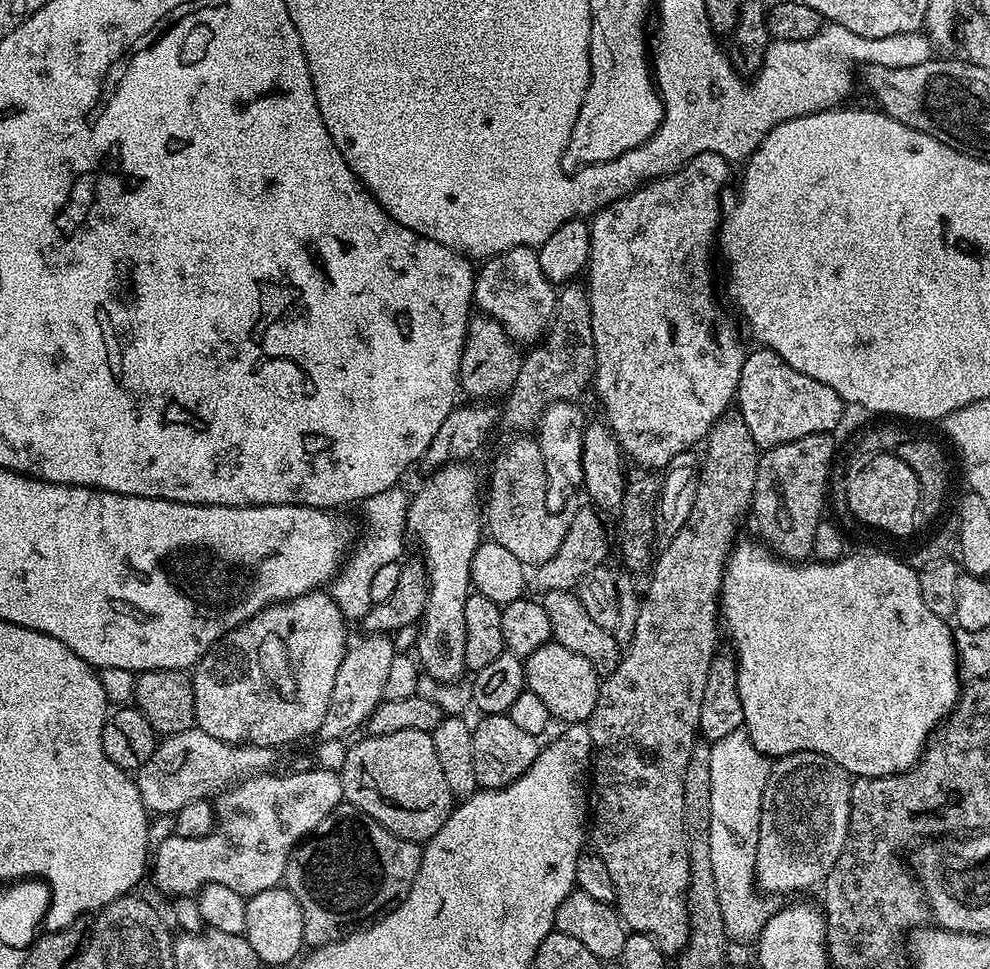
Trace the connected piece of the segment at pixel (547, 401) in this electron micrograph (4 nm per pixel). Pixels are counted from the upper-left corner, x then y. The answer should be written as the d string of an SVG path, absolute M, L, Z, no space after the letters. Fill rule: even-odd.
M569 282L556 293L556 311L552 314L552 322L548 325L546 335L535 346L523 353L518 370L518 378L502 404L502 424L516 434L524 434L535 429L540 416L552 404L563 400L579 401L584 391L589 391L596 374L596 347L594 346L594 330L590 326L590 302L588 293L579 283Z

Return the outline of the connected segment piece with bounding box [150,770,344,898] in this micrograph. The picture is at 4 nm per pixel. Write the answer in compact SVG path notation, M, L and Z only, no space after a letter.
M311 770L312 772L288 772L285 776L253 774L246 780L225 788L214 800L214 827L202 838L182 838L175 834L165 844L155 845L154 859L150 864L150 876L168 895L168 898L192 896L204 884L230 886L238 895L245 898L262 890L277 887L284 879L288 854L294 845L315 830L318 822L326 818L344 800L344 791L339 775L335 772Z

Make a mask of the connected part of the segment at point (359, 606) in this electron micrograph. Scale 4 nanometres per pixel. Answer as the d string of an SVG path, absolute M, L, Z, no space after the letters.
M403 487L387 488L378 494L362 501L364 508L364 537L356 549L351 549L350 555L343 561L330 584L330 595L345 621L363 621L372 608L370 598L370 581L382 566L390 566L401 559L406 541L406 523L408 520L409 493L403 492Z

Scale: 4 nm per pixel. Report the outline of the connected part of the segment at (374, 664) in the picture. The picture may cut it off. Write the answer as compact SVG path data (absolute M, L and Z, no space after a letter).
M368 634L356 645L349 647L342 658L342 666L338 666L338 674L334 677L334 690L330 690L330 702L326 706L326 718L322 718L322 726L318 733L324 742L336 742L347 732L367 721L371 712L384 699L386 673L390 670L390 662L398 654L393 644L393 637L388 634Z

